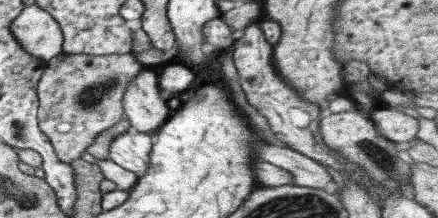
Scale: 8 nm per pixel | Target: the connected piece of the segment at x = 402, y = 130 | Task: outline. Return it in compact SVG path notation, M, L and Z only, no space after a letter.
M381 106L374 109L371 121L378 126L379 133L391 142L410 142L417 138L420 130L418 119Z

